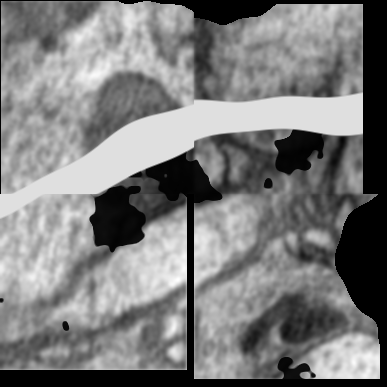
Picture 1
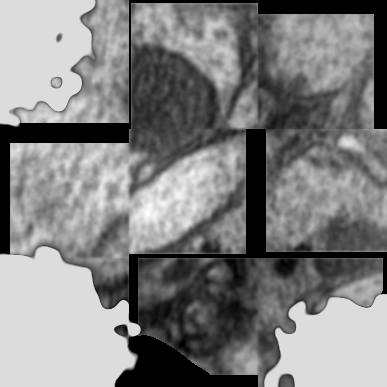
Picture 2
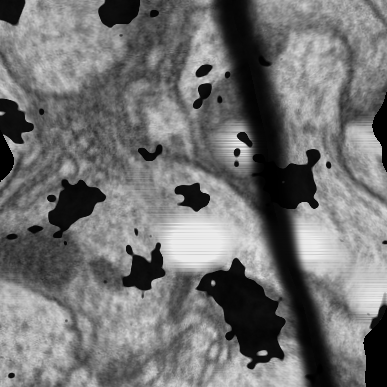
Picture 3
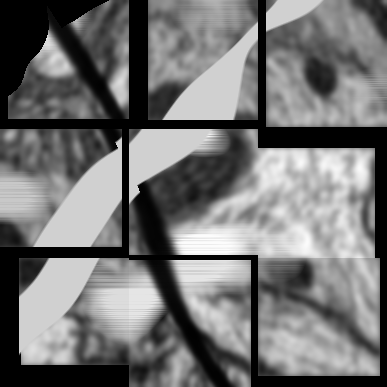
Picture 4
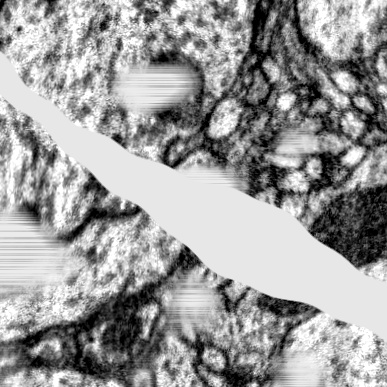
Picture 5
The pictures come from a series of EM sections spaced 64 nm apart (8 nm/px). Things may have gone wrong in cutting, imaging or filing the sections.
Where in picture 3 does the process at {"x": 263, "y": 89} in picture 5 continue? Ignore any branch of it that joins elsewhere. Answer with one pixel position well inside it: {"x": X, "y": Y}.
{"x": 132, "y": 94}

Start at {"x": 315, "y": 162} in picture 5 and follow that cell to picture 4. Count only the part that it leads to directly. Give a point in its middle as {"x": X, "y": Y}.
{"x": 32, "y": 146}

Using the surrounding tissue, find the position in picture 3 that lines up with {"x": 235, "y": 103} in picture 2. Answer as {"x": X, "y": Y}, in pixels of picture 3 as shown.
{"x": 178, "y": 107}

